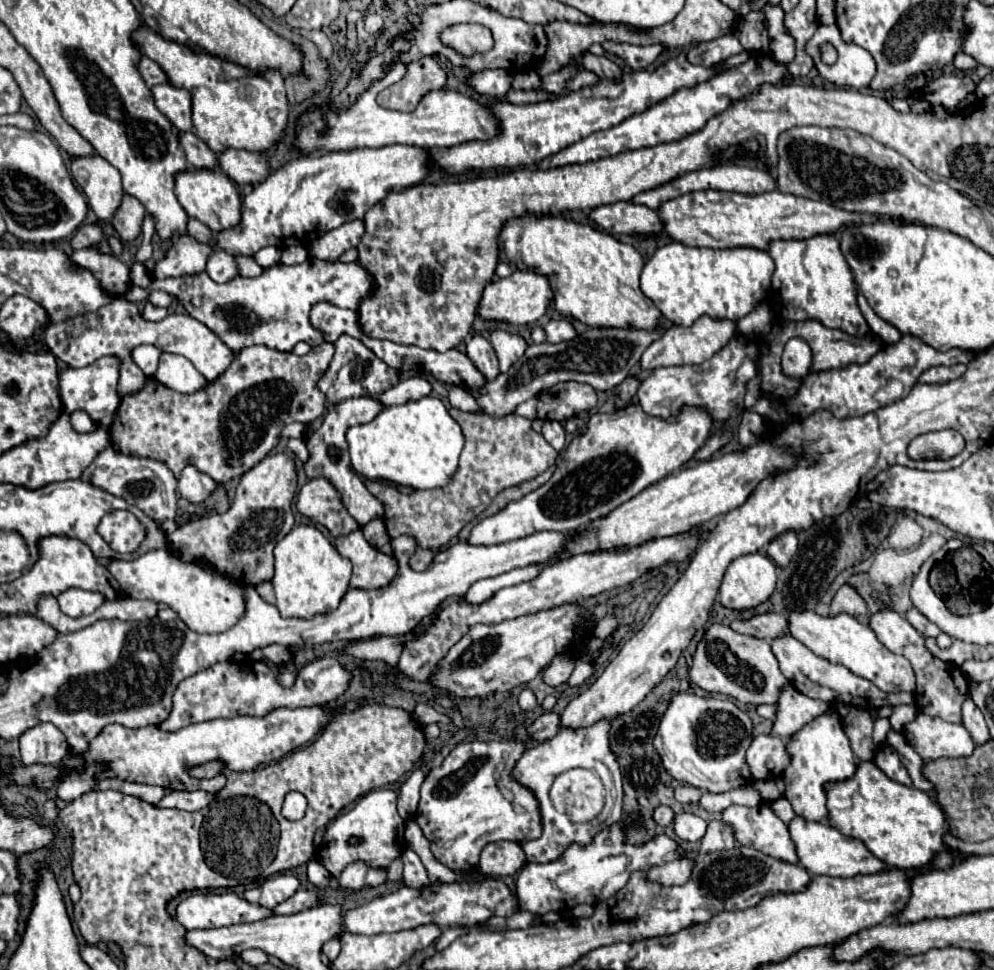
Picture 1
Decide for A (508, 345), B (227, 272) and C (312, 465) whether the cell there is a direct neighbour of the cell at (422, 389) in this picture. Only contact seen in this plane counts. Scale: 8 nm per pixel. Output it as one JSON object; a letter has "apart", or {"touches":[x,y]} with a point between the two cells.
{"A":"apart","B":"apart","C":{"touches":[380,402]}}

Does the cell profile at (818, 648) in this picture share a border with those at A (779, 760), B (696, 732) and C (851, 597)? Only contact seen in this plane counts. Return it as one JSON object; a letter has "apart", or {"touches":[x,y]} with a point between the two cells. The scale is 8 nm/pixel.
{"A":"apart","B":"apart","C":{"touches":[848,614]}}

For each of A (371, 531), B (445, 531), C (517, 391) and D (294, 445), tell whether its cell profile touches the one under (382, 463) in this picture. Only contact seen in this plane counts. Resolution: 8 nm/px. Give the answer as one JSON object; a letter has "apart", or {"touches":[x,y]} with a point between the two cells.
{"A":"apart","B":{"touches":[458,459]},"C":"apart","D":"apart"}

